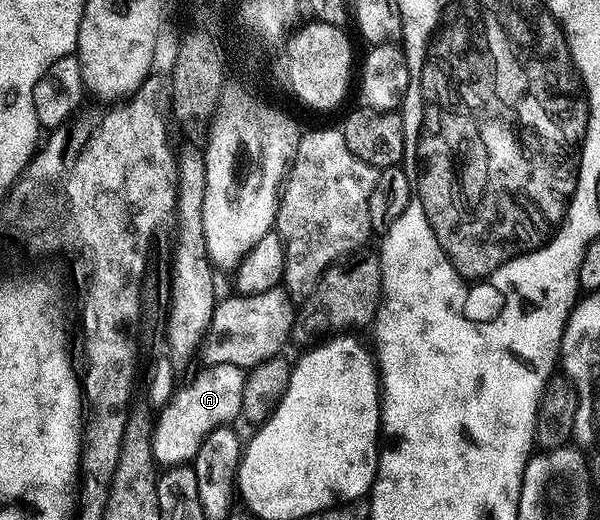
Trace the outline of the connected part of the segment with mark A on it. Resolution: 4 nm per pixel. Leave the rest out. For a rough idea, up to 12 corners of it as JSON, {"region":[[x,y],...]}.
{"region":[[208,366],[181,383],[152,429],[160,466],[195,460],[242,413],[245,369]]}

